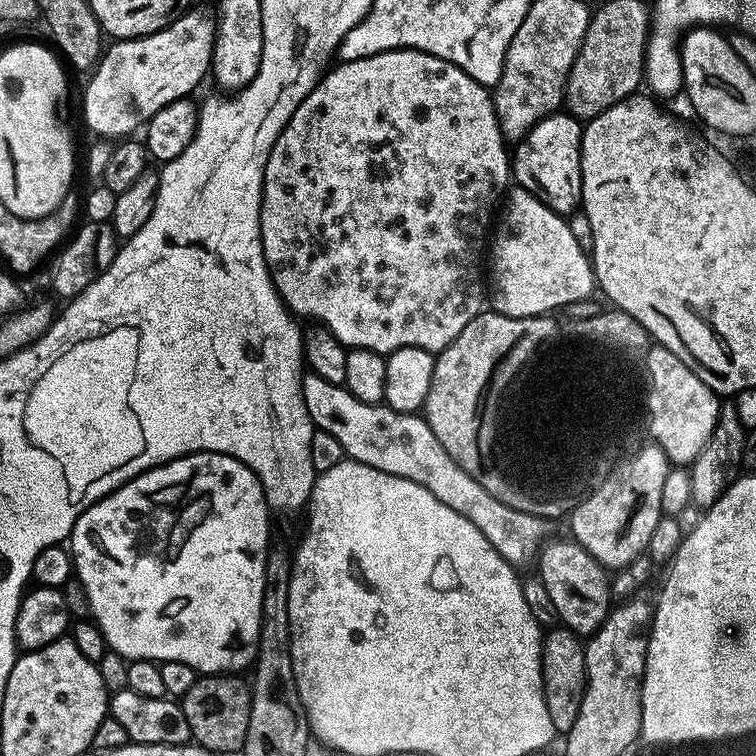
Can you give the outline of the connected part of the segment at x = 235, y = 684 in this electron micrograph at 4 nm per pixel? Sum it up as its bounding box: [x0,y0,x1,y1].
[182,674,252,754]

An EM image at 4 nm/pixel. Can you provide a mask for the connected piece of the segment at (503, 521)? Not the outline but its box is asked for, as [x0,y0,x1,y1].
[302,374,549,566]

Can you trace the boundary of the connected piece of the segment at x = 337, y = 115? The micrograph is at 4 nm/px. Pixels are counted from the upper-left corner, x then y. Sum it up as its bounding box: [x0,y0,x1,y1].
[260,48,510,354]

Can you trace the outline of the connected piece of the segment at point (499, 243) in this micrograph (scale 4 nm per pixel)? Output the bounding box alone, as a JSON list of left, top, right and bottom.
[490,186,593,318]

